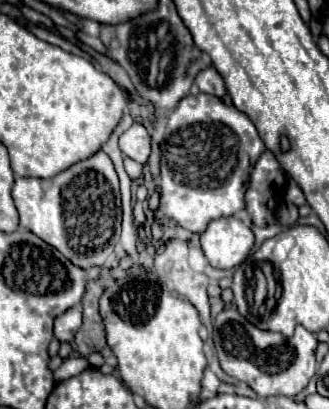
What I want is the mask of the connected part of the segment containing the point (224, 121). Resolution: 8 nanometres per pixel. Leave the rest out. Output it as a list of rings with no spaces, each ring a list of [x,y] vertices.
[[[199,93],[183,97],[167,117],[161,143],[161,205],[157,219],[175,219],[185,229],[203,233],[211,221],[243,209],[249,173],[263,149],[265,145],[245,113],[227,107],[215,95]]]

